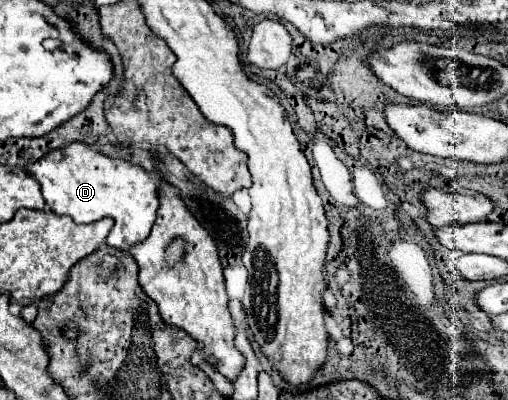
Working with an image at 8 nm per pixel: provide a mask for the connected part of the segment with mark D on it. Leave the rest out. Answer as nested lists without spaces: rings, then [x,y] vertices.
[[[71,142],[65,148],[47,152],[47,156],[31,162],[27,172],[41,184],[47,206],[61,216],[71,216],[77,224],[89,224],[111,216],[115,226],[111,230],[111,246],[123,252],[131,244],[149,236],[155,212],[159,208],[157,188],[159,180],[153,172],[143,170],[121,158],[109,158],[99,148],[87,142]]]

